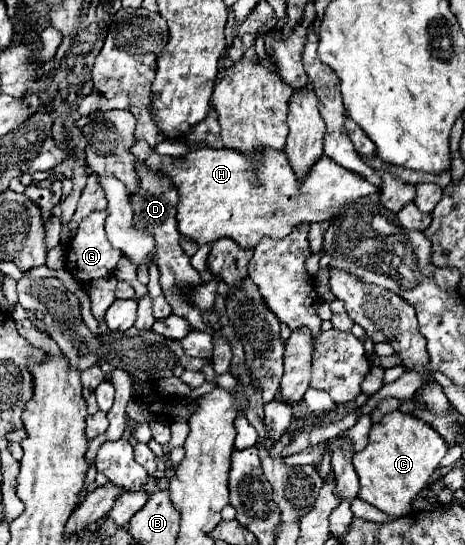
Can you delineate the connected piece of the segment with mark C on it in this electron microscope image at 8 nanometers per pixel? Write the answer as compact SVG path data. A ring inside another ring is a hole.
M400 411L384 415L380 423L372 425L368 445L354 455L354 469L360 479L358 499L392 517L410 513L414 497L428 485L446 451L448 445L438 437L438 431L414 415L404 415Z

